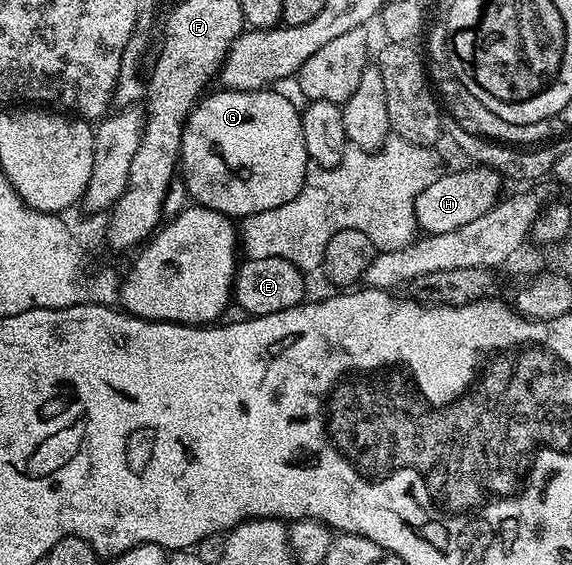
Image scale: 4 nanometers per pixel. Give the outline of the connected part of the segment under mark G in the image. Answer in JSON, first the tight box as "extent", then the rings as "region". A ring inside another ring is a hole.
{"extent":[179,88,311,220],"region":[[[221,88],[218,91],[218,94],[206,93],[181,127],[179,174],[188,197],[196,205],[228,214],[234,220],[244,220],[251,214],[267,212],[271,208],[279,208],[279,204],[287,204],[287,200],[295,200],[295,196],[299,196],[299,188],[303,188],[305,174],[311,165],[307,156],[307,144],[303,144],[301,111],[295,108],[295,104],[279,96],[273,88]]]}

